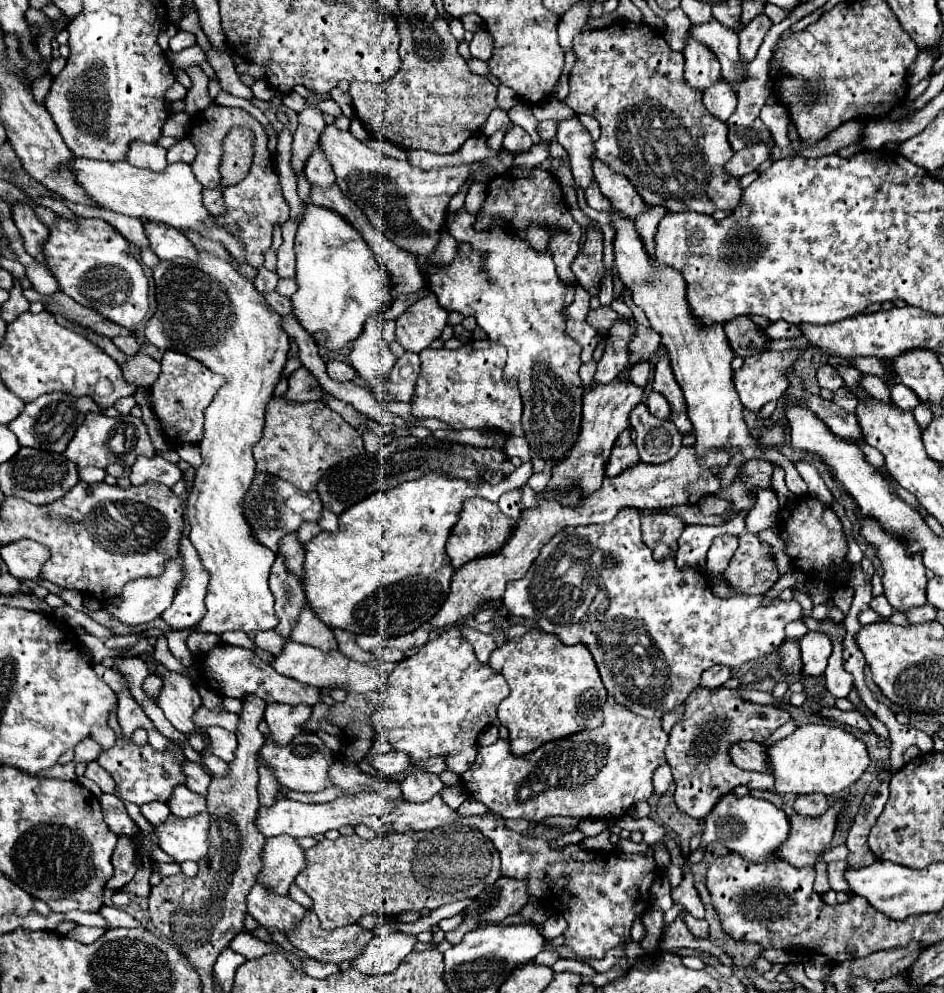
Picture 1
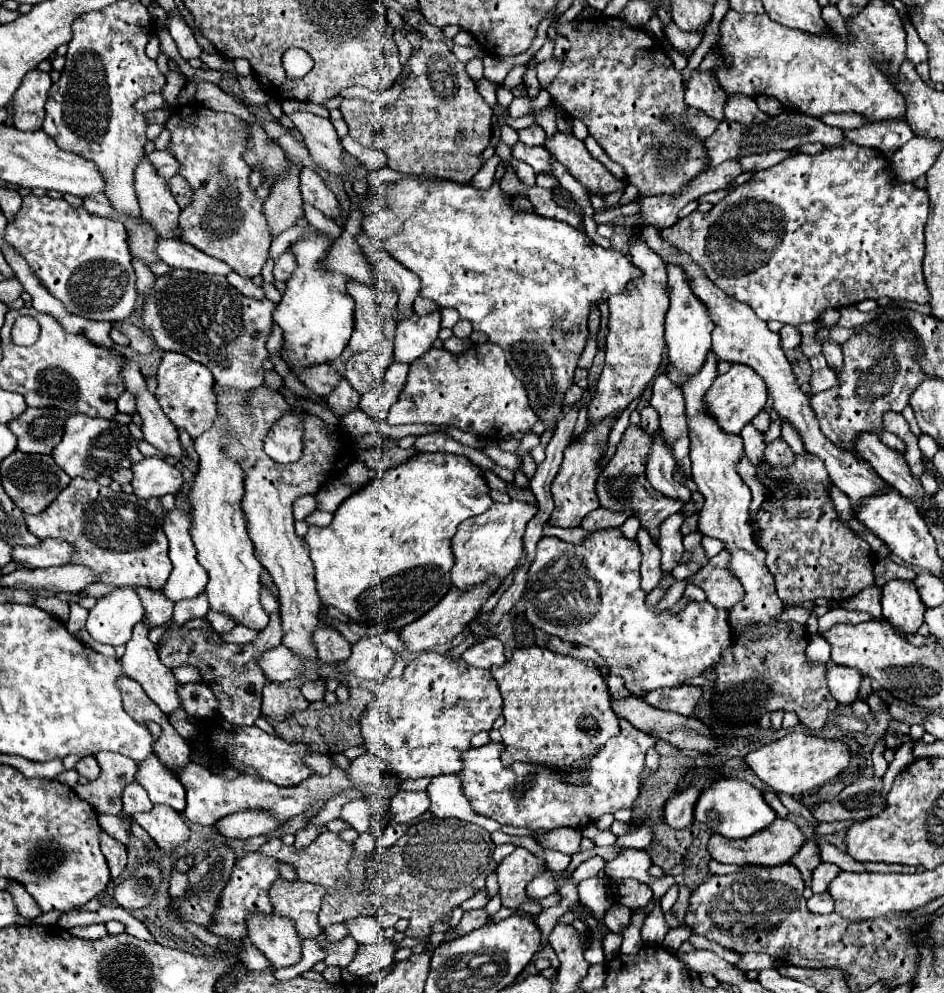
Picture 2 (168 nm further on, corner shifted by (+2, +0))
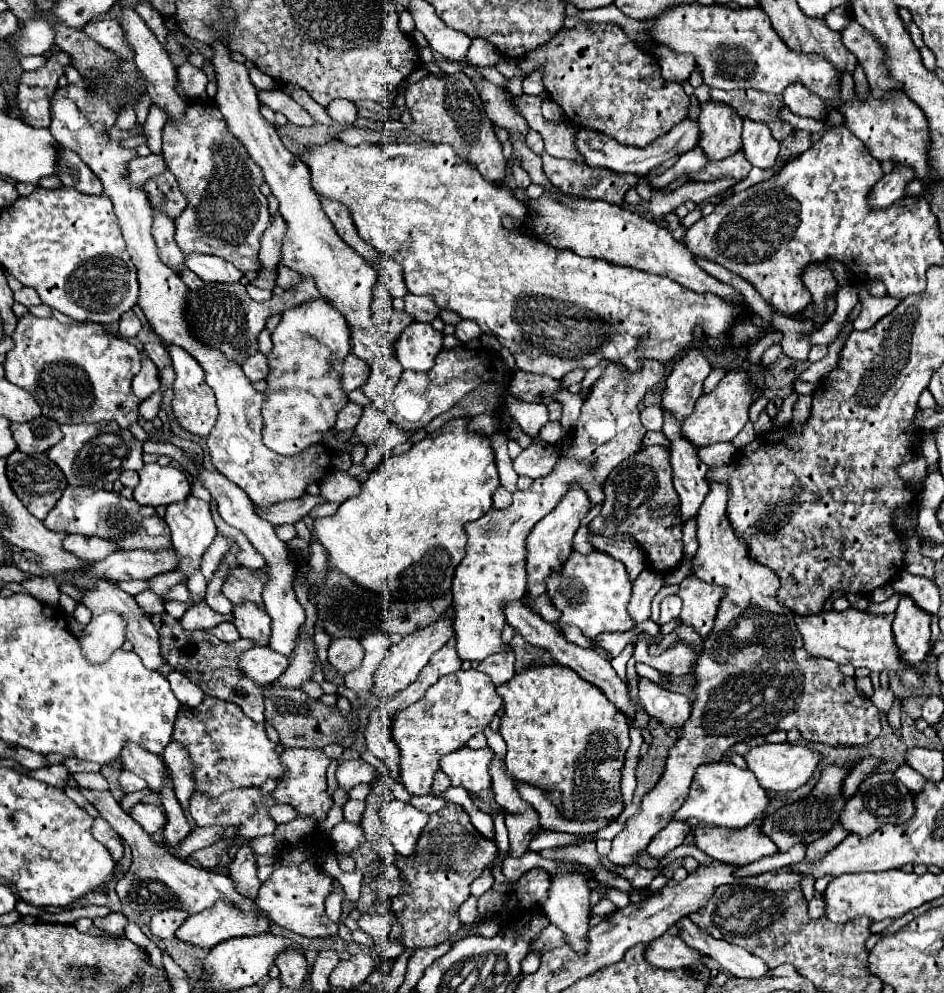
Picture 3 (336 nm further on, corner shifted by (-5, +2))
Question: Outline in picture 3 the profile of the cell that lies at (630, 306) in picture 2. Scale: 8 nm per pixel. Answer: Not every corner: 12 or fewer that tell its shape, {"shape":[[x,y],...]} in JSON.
{"shape":[[609,365],[543,479],[465,525],[453,575],[463,661],[511,649],[525,539],[571,485],[591,507],[641,449],[637,403],[665,375]]}

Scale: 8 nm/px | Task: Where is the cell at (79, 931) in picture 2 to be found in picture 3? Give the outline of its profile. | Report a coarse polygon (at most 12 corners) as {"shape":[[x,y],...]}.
{"shape":[[109,913],[93,921],[95,927],[113,937],[125,935],[129,919]]}

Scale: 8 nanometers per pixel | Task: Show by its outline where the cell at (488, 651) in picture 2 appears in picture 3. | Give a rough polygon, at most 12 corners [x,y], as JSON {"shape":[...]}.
{"shape":[[513,651],[471,663],[503,685],[515,675]]}

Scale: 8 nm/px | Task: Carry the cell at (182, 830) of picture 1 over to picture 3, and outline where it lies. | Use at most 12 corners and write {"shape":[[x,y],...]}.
{"shape":[[137,803],[129,815],[149,835],[165,825],[159,807]]}

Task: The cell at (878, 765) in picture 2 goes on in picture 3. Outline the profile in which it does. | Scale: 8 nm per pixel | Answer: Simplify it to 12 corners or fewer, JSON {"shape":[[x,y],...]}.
{"shape":[[875,689],[871,701],[883,713],[891,709],[895,699],[891,689]]}

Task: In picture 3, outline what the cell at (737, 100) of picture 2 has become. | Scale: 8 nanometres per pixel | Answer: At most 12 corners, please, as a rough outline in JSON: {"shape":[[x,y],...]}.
{"shape":[[743,123],[743,153],[753,167],[771,169],[780,152],[765,123]]}

